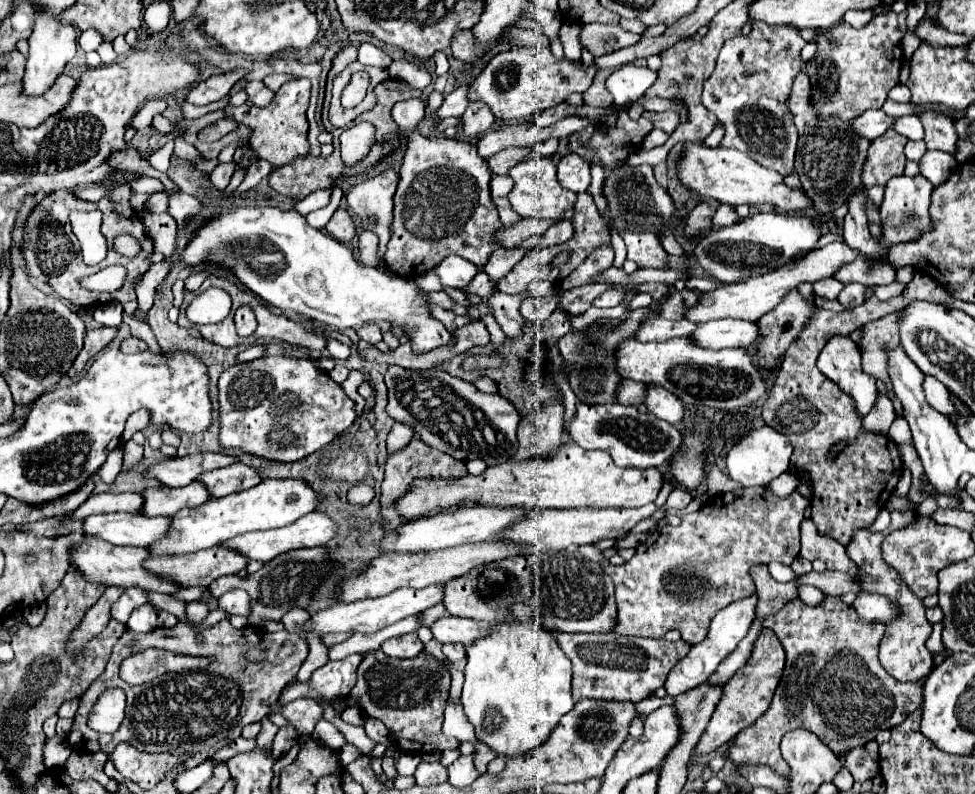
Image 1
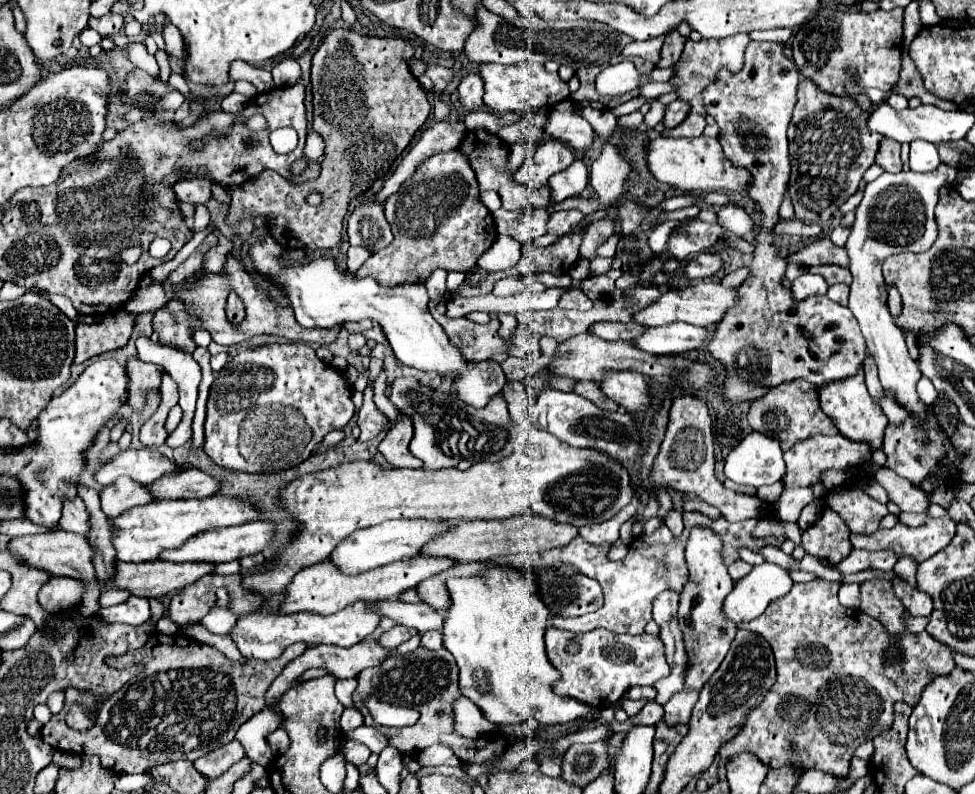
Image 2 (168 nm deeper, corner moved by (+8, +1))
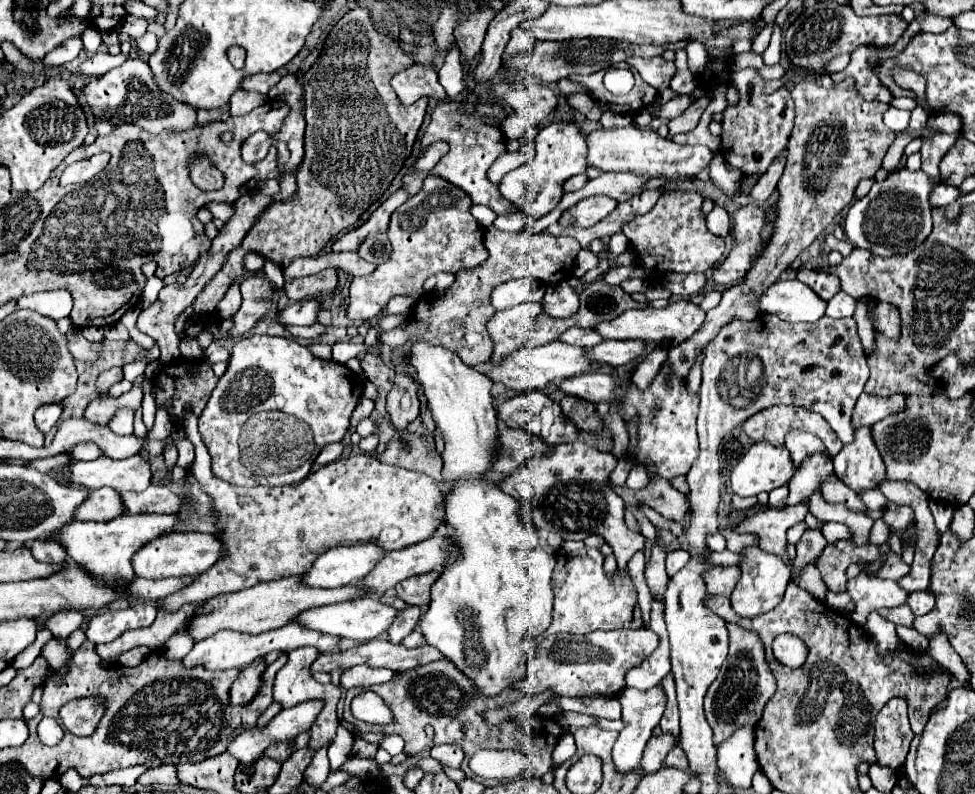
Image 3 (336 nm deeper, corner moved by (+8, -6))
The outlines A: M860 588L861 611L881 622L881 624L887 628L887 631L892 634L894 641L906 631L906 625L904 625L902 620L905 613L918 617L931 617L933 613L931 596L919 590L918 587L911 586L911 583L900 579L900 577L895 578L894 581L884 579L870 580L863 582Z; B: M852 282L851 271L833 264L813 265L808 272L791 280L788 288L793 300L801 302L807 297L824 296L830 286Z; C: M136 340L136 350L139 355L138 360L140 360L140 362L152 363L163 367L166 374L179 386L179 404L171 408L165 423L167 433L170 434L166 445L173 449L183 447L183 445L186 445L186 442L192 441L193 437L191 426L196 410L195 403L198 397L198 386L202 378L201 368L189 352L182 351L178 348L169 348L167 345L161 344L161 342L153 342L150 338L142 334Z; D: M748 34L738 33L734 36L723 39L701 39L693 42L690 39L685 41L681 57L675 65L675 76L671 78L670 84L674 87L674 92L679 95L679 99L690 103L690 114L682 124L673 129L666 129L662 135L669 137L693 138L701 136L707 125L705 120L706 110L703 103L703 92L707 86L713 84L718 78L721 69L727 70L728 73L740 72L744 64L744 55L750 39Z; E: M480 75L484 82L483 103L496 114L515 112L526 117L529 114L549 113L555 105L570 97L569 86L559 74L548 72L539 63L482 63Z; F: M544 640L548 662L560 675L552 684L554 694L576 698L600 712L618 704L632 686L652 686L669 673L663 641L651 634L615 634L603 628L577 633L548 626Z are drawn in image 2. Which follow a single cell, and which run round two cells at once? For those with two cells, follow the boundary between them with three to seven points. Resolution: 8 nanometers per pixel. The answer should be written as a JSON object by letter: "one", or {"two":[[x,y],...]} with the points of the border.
{"A":{"two":[[892,581],[892,589],[906,612]]},"B":{"two":[[808,272],[818,274],[829,286]]},"C":{"two":[[178,405],[181,409],[181,416],[170,435]]},"D":"one","E":"one","F":"one"}

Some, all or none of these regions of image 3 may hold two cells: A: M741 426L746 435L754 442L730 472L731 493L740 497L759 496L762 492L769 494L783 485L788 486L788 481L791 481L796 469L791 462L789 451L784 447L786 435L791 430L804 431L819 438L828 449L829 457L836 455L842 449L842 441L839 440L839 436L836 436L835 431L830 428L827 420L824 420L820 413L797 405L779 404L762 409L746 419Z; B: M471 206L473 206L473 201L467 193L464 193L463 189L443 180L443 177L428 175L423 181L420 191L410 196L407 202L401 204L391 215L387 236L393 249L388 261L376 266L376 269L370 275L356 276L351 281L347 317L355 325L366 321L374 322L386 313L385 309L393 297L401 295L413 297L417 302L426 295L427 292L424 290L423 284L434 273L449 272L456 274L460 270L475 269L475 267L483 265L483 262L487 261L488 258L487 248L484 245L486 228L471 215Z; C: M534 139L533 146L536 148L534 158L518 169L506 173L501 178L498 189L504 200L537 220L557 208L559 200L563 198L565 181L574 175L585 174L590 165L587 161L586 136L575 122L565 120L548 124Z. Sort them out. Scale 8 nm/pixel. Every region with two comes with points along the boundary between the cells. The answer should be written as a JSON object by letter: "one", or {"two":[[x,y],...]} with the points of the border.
{"A":{"two":[[754,442],[765,441],[770,442],[774,446],[783,446]]},"B":"one","C":"one"}

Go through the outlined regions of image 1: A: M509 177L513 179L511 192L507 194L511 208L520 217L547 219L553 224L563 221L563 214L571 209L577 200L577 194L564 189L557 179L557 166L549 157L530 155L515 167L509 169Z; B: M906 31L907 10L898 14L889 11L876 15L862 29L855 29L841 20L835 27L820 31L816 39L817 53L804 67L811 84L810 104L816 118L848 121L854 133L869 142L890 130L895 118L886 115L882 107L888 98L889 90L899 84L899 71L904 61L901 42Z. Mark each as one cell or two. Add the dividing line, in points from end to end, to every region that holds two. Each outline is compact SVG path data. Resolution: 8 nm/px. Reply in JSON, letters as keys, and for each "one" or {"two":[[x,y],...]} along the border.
{"A":"one","B":{"two":[[881,108],[865,110],[851,118],[848,122]]}}

